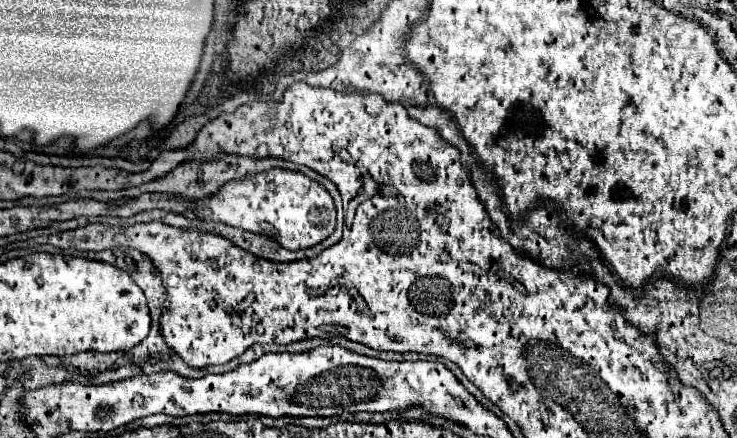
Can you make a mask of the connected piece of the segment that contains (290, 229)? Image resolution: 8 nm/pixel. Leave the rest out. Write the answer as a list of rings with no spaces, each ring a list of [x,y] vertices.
[[[273,168],[245,180],[233,180],[215,194],[215,202],[217,206],[213,210],[219,212],[219,222],[269,236],[287,250],[311,248],[335,230],[335,204],[331,194],[301,172]]]

